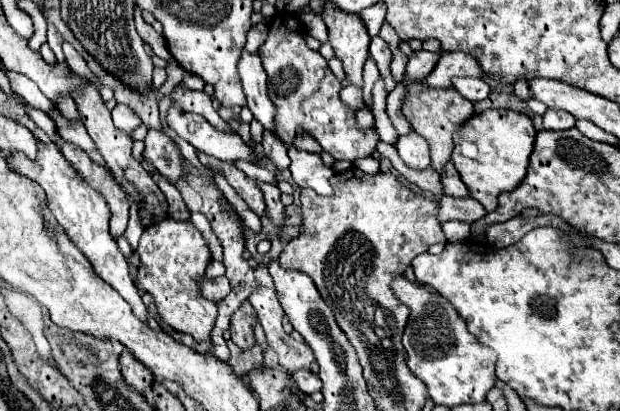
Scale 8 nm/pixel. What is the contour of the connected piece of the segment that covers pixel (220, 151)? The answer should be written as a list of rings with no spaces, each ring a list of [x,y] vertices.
[[[172,103],[168,109],[168,125],[186,139],[198,151],[212,155],[220,161],[254,161],[254,149],[244,145],[238,133],[216,131],[202,115],[184,111],[178,103]]]

